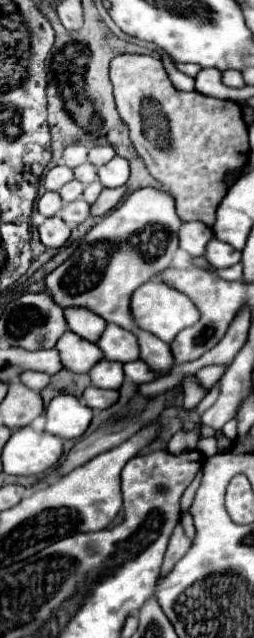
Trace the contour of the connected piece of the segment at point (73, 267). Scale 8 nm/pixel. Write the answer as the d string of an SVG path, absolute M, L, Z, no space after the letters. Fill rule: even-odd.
M140 188L132 192L120 206L92 226L92 230L64 264L46 276L48 292L62 308L84 306L102 316L106 322L114 322L124 330L130 330L138 338L140 358L156 370L170 370L174 366L170 346L136 326L132 320L130 298L138 286L170 266L170 260L178 248L180 224L182 220L176 216L174 200L168 192L156 188ZM106 252L110 252L108 264Z

